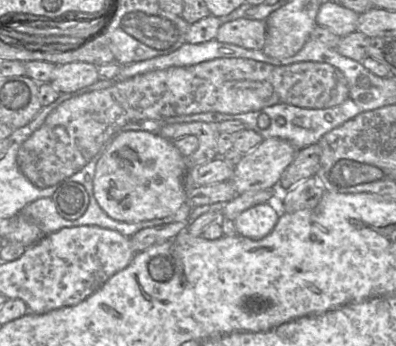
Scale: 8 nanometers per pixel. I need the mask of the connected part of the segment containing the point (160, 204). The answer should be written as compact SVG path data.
M121 131L106 145L96 164L93 193L101 209L114 220L141 222L175 213L186 202L188 161L173 141L148 131Z

